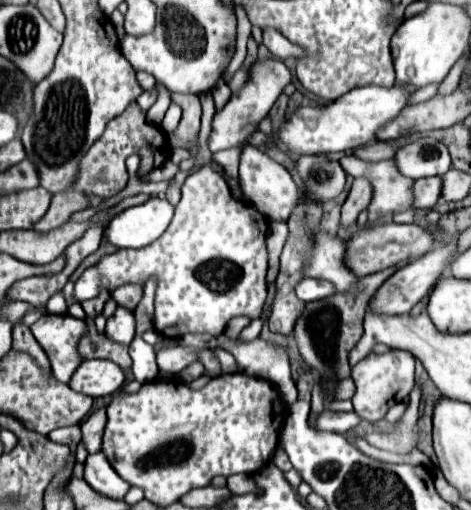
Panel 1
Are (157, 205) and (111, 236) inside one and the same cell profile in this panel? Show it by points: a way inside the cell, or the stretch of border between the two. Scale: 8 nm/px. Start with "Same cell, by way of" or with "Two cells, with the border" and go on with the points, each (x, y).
Same cell, by way of (156, 220)

